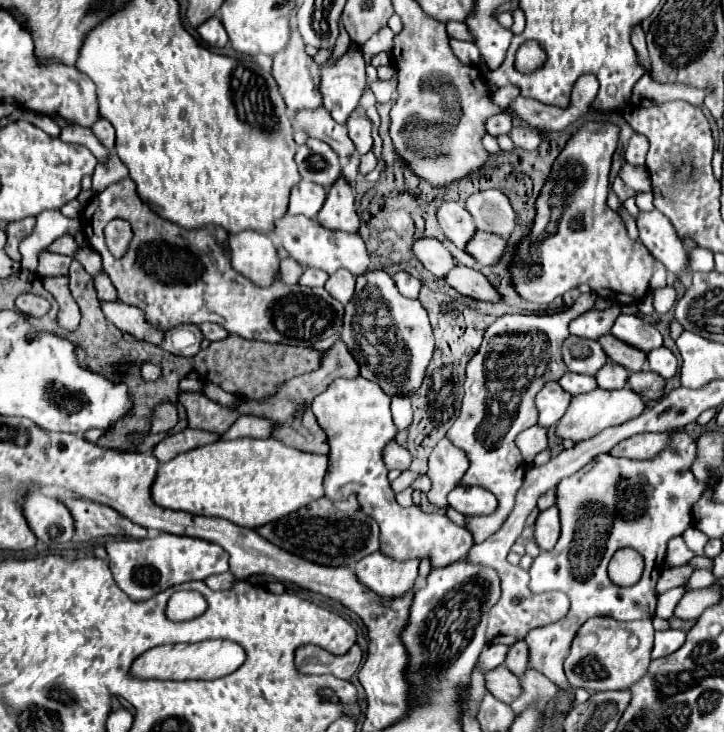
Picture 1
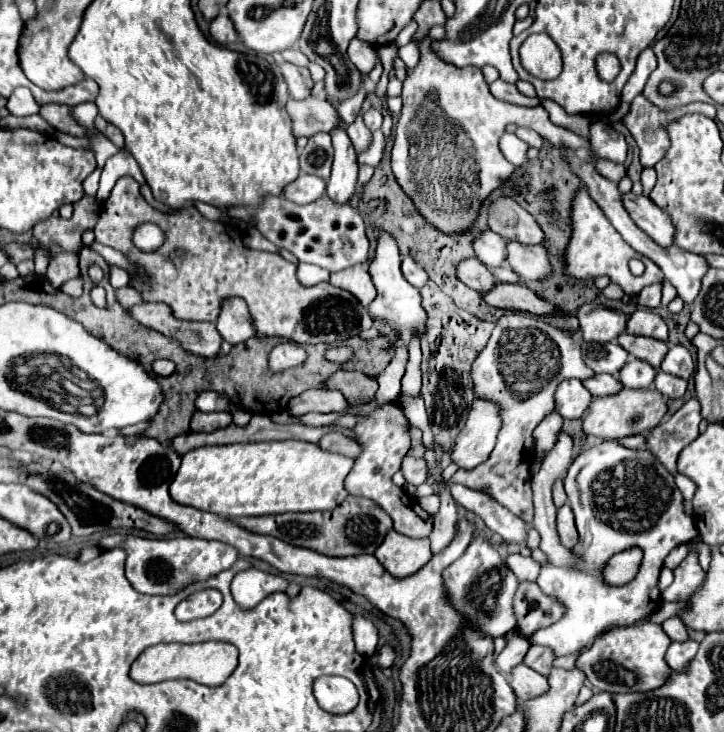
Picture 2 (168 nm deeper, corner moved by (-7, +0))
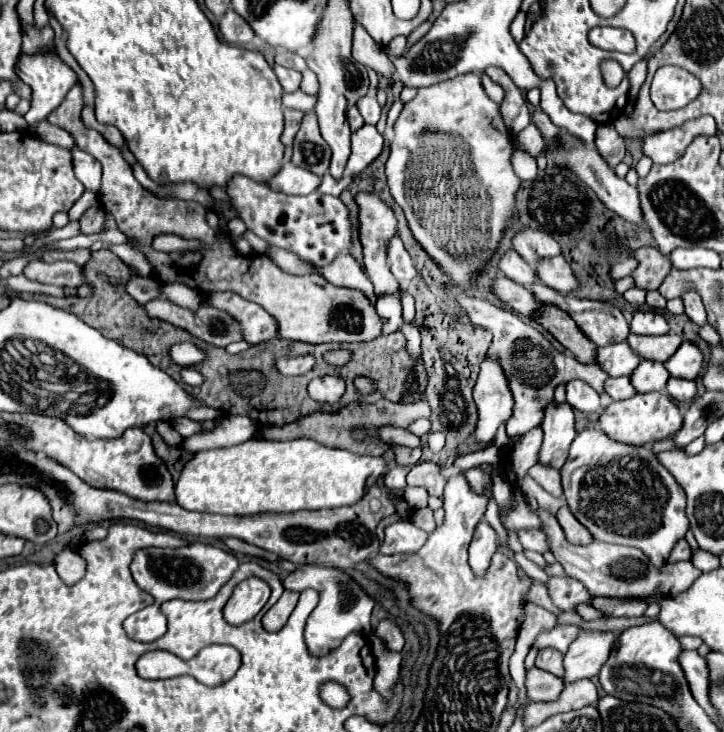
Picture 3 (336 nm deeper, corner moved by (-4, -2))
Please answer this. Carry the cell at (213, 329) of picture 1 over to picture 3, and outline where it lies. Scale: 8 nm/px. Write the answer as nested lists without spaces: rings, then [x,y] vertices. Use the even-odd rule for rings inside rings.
[[[213,292],[211,296],[205,298],[205,302],[229,312],[241,324],[241,328],[245,332],[245,340],[249,344],[267,342],[267,340],[273,340],[279,336],[277,320],[271,314],[267,314],[261,306],[257,306],[233,292]]]

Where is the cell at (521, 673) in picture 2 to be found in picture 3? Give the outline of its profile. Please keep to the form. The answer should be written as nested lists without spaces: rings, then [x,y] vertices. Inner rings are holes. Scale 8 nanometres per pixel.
[[[531,668],[527,672],[525,688],[527,688],[527,696],[533,702],[553,702],[553,700],[557,700],[557,696],[565,688],[565,682],[545,670]]]

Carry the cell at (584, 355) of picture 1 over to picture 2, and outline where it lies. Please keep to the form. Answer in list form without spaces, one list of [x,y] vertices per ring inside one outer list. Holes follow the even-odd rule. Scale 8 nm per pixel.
[[[582,342],[582,360],[596,374],[612,374],[616,376],[624,362],[628,360],[628,352],[616,342]]]

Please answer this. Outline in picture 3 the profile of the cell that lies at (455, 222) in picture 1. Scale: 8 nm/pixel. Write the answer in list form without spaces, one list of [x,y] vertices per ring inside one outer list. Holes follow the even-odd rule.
[[[509,250],[501,260],[499,260],[499,270],[511,278],[517,284],[523,286],[531,286],[533,282],[537,282],[537,272],[533,266],[529,266],[525,260],[521,260],[521,256],[515,250]]]

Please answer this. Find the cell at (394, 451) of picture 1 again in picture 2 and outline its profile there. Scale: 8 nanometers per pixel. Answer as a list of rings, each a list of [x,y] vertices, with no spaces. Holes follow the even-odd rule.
[[[406,456],[402,460],[402,474],[406,478],[408,484],[412,486],[418,486],[418,484],[424,484],[426,482],[426,460],[424,458],[414,458],[414,456]]]

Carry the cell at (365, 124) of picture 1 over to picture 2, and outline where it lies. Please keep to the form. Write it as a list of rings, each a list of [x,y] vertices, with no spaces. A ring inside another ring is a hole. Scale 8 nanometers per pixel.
[[[370,108],[370,110],[364,114],[364,124],[366,124],[372,132],[376,132],[376,130],[382,126],[382,114],[380,114],[380,110]]]

